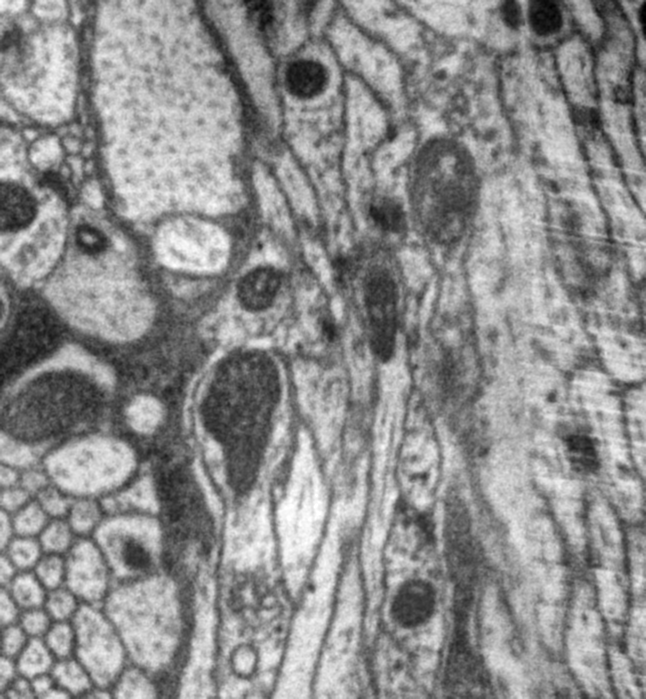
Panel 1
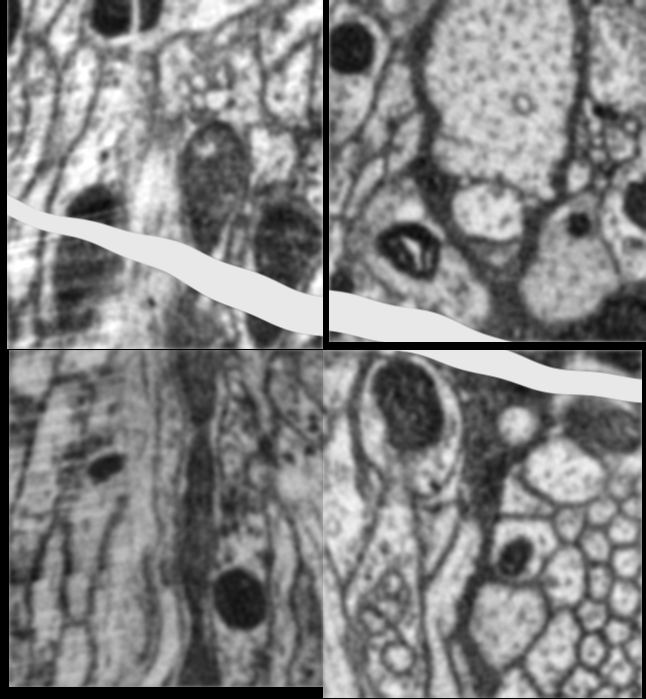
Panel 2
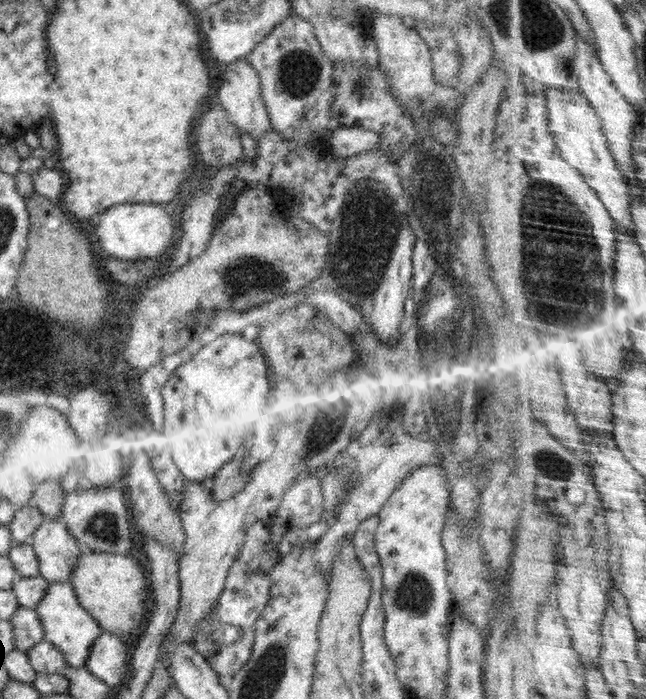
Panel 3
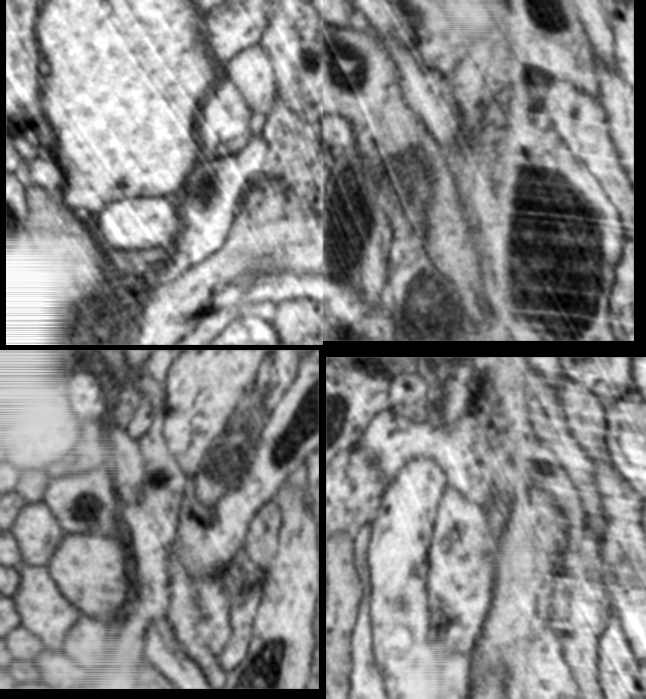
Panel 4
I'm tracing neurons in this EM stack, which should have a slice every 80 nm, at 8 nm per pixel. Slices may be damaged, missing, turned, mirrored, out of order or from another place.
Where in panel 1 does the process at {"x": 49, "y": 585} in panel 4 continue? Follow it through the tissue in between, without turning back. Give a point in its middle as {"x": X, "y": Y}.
{"x": 100, "y": 652}

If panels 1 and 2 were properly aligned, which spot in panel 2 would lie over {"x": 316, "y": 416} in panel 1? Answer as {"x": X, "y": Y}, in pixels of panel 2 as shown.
{"x": 328, "y": 420}

